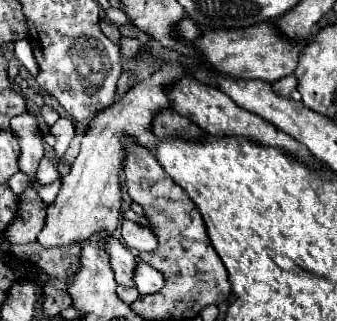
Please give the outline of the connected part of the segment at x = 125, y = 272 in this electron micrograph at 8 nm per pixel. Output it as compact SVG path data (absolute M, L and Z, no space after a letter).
M106 236L102 250L106 250L106 254L110 258L110 268L114 270L116 282L122 286L134 286L134 282L132 282L132 274L134 274L134 266L136 266L134 254L114 236Z

